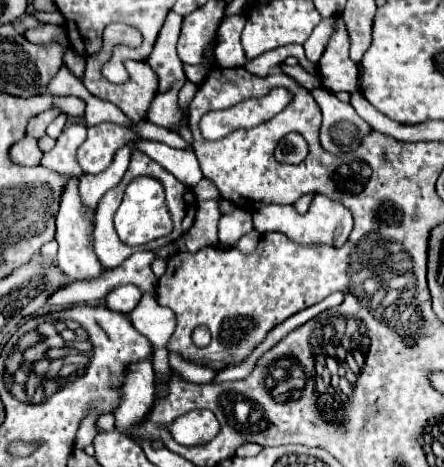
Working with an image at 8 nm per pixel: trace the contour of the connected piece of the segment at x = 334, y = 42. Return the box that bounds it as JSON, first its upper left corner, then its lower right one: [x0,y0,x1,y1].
[317,17,360,93]

